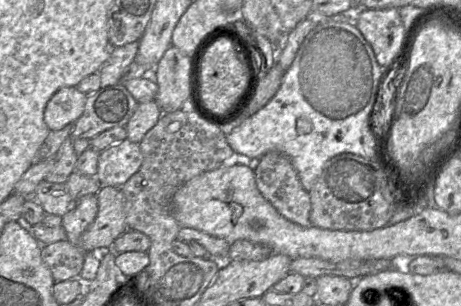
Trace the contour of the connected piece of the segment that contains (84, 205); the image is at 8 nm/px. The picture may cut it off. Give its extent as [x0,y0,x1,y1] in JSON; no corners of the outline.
[62,194,98,246]

